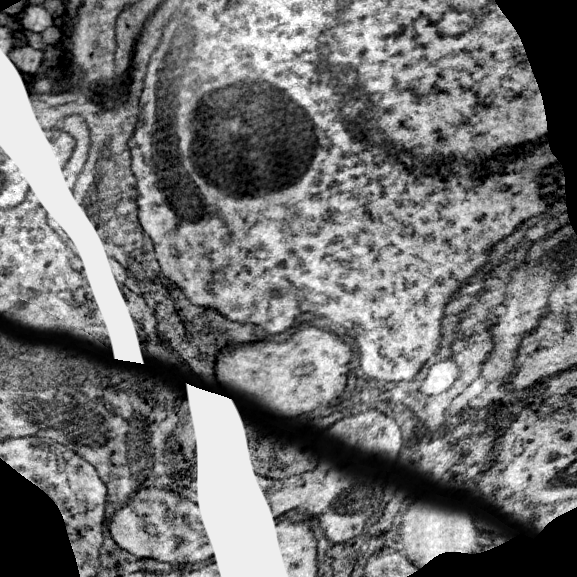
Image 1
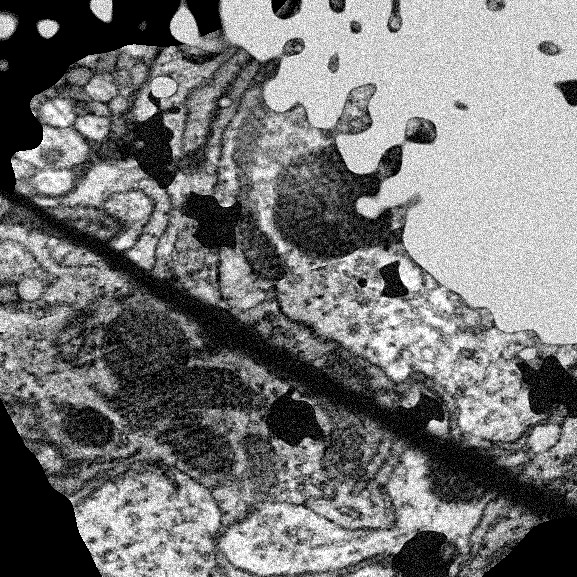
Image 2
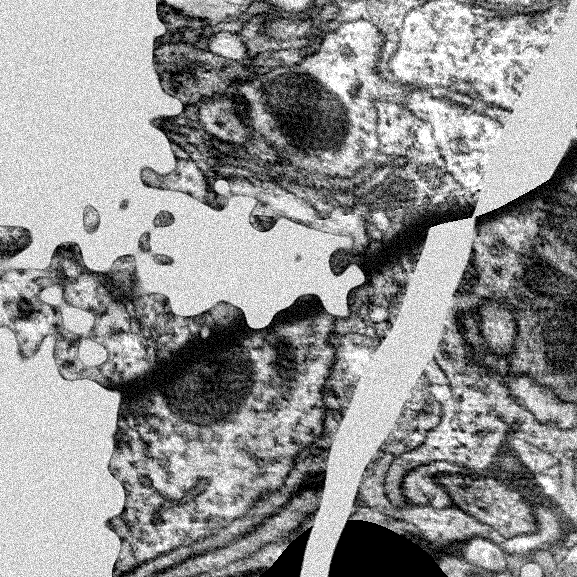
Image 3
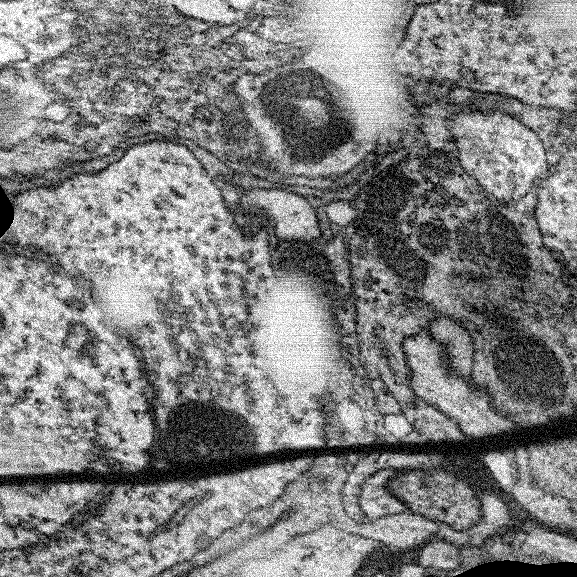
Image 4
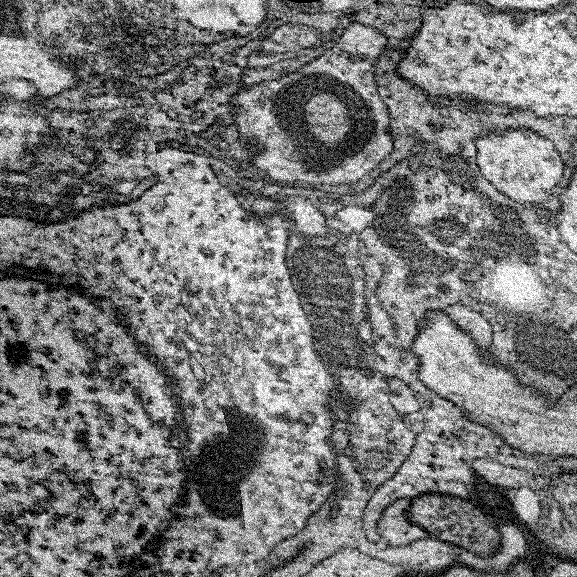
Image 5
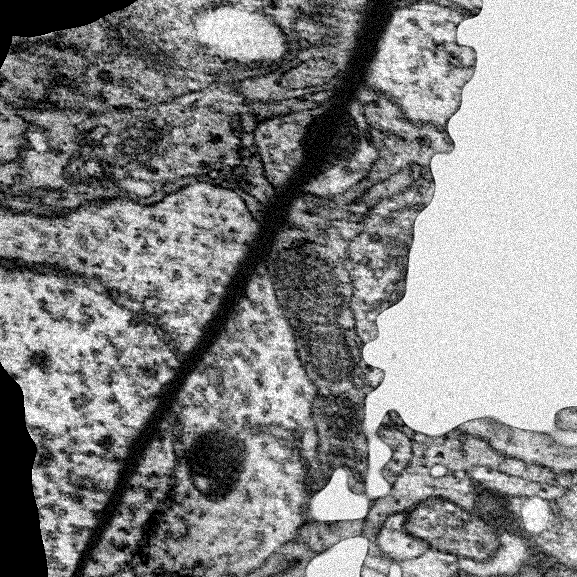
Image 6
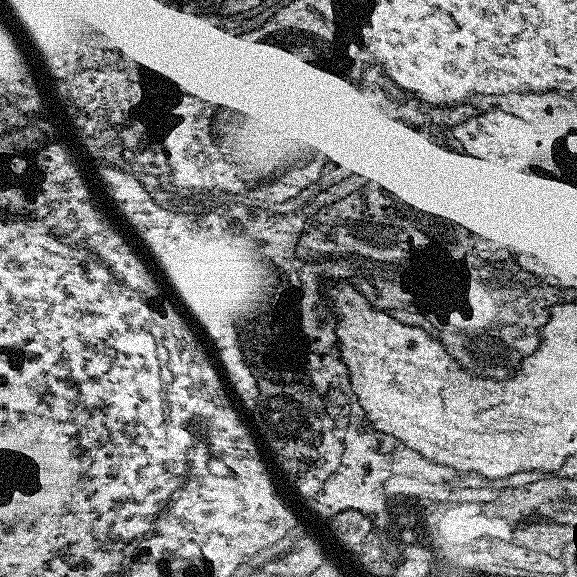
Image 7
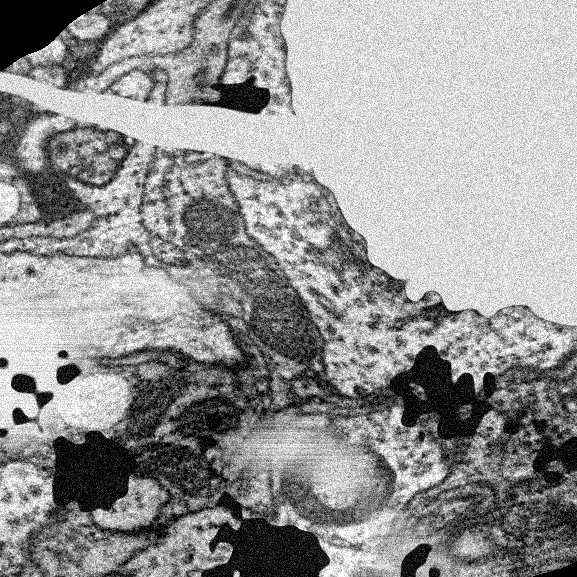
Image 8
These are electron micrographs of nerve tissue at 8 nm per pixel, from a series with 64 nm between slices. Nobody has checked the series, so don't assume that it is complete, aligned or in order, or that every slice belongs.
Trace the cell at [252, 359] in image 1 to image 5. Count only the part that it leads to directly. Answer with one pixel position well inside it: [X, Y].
[309, 221]

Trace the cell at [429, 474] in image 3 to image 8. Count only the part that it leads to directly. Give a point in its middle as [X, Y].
[133, 85]

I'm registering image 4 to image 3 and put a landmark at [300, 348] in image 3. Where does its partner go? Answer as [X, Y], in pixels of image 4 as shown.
[304, 415]

